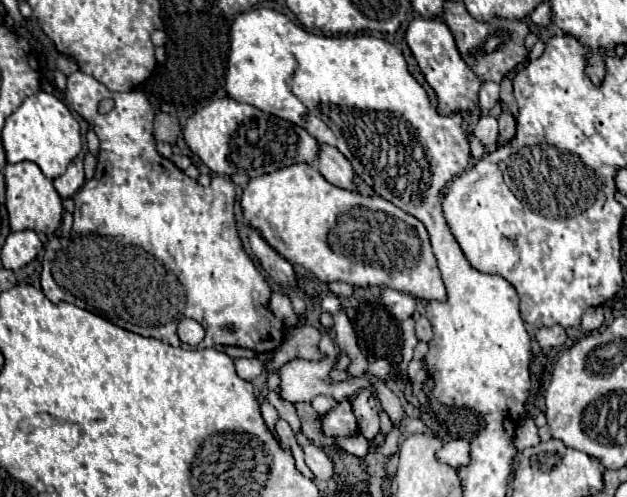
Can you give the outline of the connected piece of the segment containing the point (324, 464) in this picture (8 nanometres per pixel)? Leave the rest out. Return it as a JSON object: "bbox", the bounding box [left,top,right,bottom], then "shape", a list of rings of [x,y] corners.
{"bbox":[296,433,332,479],"shape":[[[302,433],[296,435],[298,437],[298,443],[302,445],[304,449],[304,455],[306,455],[306,465],[308,469],[318,477],[318,479],[330,479],[332,477],[332,461],[326,457],[326,453],[316,447],[312,441],[308,441],[308,437],[304,437]]]}

